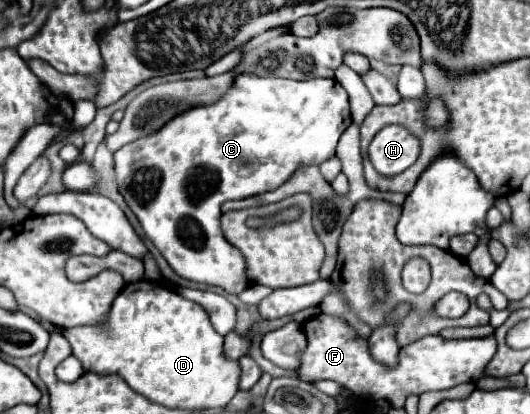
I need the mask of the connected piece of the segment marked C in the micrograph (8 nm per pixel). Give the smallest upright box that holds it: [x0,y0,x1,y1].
[115,75,351,293]

